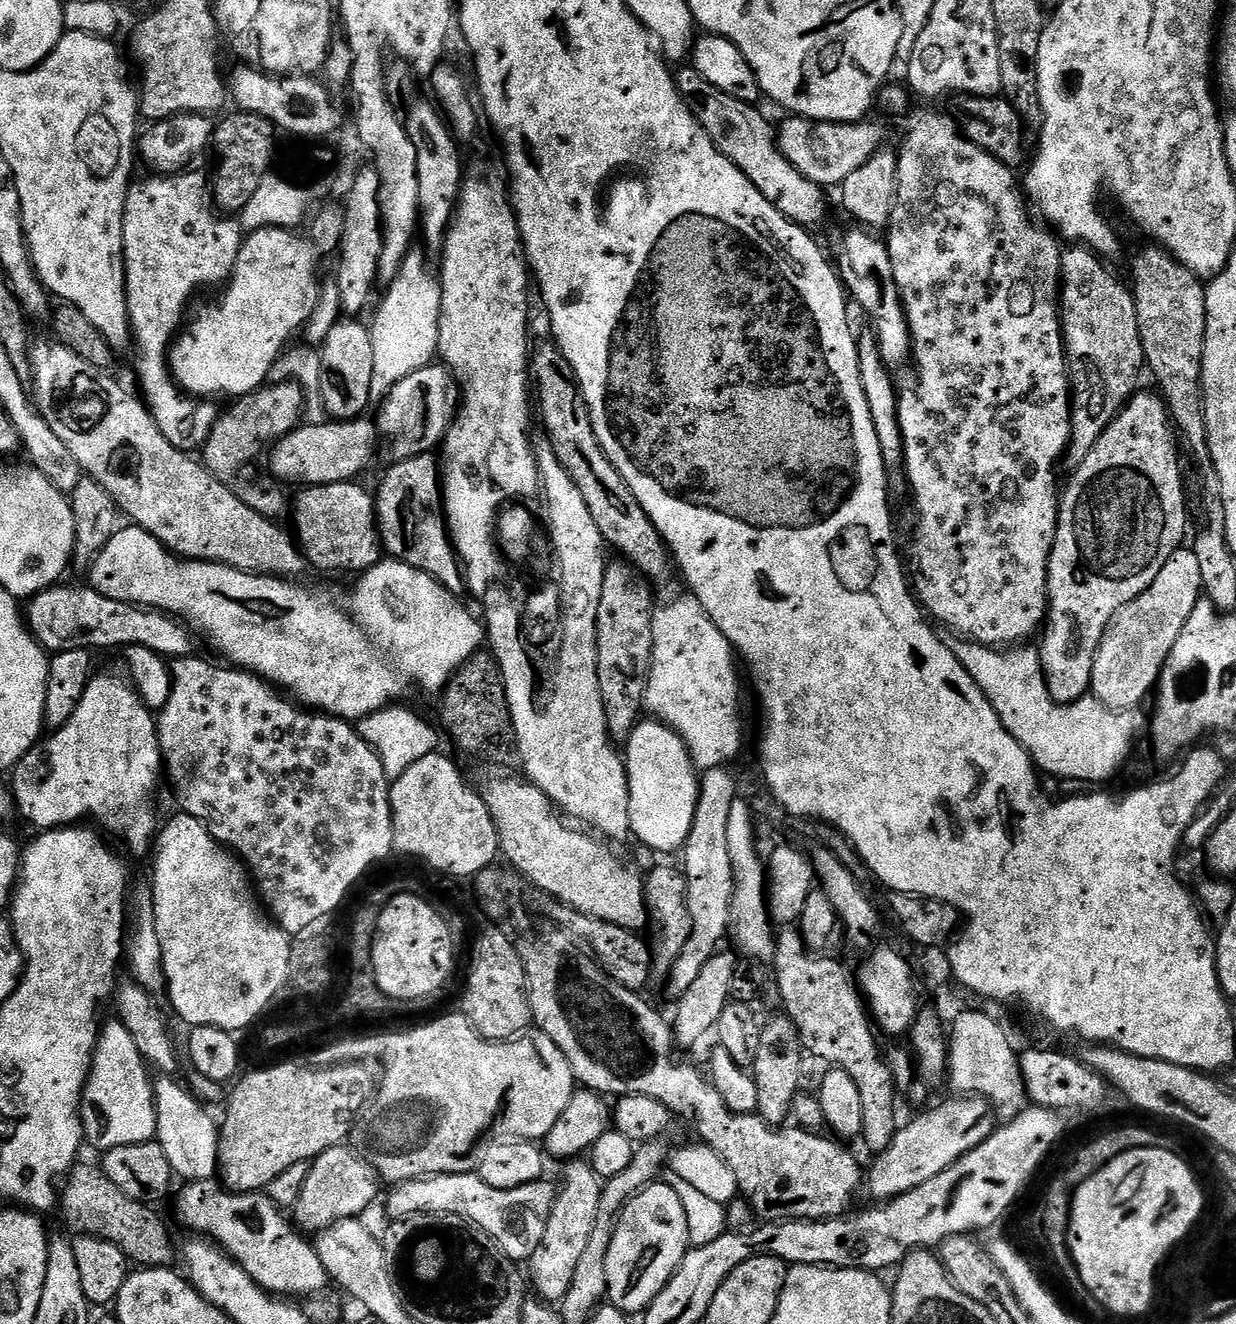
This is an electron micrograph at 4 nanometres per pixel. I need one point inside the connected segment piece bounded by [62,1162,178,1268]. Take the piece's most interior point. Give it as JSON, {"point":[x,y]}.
{"point":[93,1206]}

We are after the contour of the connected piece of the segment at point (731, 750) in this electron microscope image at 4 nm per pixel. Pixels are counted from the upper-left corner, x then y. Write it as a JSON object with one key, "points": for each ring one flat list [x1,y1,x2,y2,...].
{"points":[[683,594,665,608,657,607,652,618,652,665,644,695,644,712,668,725,683,738,699,771,727,767,742,750,742,716,740,714,740,680,736,677,734,649,704,613,704,607,691,594]]}

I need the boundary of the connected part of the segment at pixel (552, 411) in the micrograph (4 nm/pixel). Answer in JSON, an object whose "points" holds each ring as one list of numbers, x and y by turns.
{"points":[[555,342,547,343,540,344,537,348,535,345,530,356,530,372,535,385,536,382,538,384,538,414,544,418,544,426,552,442,551,451,556,453,560,464,574,478,578,490,582,490,582,499,586,502,590,518,594,518,594,526,598,526,605,545,612,547,613,544,620,551,617,553,629,564,633,564,645,580,657,589,664,588,672,580,674,557,646,510,642,510,638,498,634,498,630,486,626,486,622,474,618,474,618,470,602,450,594,434,586,398,570,362]]}

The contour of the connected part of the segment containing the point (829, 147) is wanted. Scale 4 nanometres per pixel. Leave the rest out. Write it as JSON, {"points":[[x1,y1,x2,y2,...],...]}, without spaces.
{"points":[[789,115,788,120,778,124,778,143,782,154,800,174,810,178,825,190,843,185,854,170,866,166,874,154,885,147,884,128,880,124,857,122,855,124,835,124,825,120,807,120,804,116]]}

